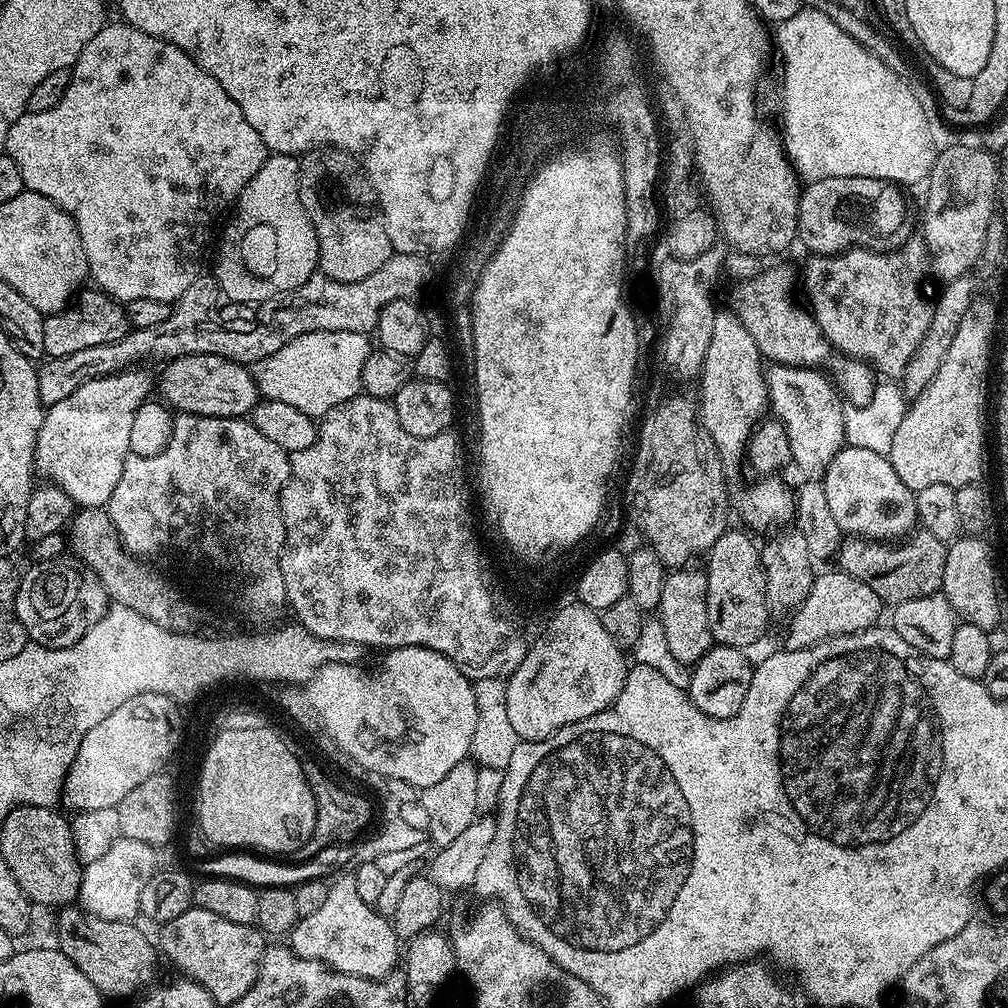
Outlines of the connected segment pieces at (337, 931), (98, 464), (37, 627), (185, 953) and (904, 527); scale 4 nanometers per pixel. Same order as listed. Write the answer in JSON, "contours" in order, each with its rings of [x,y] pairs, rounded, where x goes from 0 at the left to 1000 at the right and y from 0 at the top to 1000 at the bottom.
{"contours":[[[[337,867],[326,876],[320,899],[313,907],[295,913],[288,926],[288,939],[294,947],[311,952],[330,964],[364,972],[382,972],[395,960],[395,930],[386,910],[377,908],[368,897],[359,895],[348,867]]],[[[132,363],[121,369],[93,375],[77,383],[69,395],[47,402],[44,418],[36,432],[34,464],[39,471],[40,468],[44,471],[41,473],[47,479],[57,480],[65,486],[65,490],[69,490],[79,504],[103,504],[109,490],[113,490],[113,482],[117,482],[117,474],[121,474],[121,462],[129,451],[129,423],[133,419],[133,411],[153,389],[153,373],[145,366],[143,363]]],[[[61,554],[58,556],[47,556],[41,560],[33,559],[32,564],[26,566],[20,572],[20,580],[16,586],[16,612],[18,617],[22,617],[24,628],[28,630],[29,636],[40,639],[44,643],[67,643],[89,621],[93,621],[105,609],[109,602],[109,596],[101,577],[82,560],[71,554]]],[[[191,899],[177,907],[177,911],[158,918],[157,924],[157,940],[162,951],[164,948],[179,963],[176,965],[180,969],[199,976],[215,997],[229,998],[248,982],[248,978],[252,978],[264,939],[257,920],[228,915],[228,911]]],[[[838,442],[834,448],[827,450],[827,458],[823,458],[823,462],[817,467],[815,479],[827,518],[831,518],[834,529],[842,533],[856,532],[859,536],[885,538],[890,534],[900,533],[910,519],[908,491],[891,474],[891,470],[887,470],[887,464],[881,453],[867,450],[867,446]]]]}

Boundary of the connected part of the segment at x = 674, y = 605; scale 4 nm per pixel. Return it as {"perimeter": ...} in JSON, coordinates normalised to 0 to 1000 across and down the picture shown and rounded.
{"perimeter":[[[690,562],[666,564],[659,573],[653,616],[660,626],[665,649],[669,649],[669,653],[673,653],[673,657],[680,661],[693,657],[705,645],[708,638],[700,609],[701,580],[701,570],[695,564],[693,567]]]}

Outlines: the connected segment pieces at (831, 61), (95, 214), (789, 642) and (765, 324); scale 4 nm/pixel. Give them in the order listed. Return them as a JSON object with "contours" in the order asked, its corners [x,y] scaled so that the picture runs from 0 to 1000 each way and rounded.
{"contours":[[[[795,7],[793,19],[785,24],[773,25],[769,29],[770,36],[768,32],[768,48],[774,51],[774,60],[778,63],[773,130],[776,132],[778,154],[789,167],[791,176],[798,181],[815,177],[871,177],[890,185],[920,180],[925,172],[922,159],[926,157],[921,134],[918,134],[917,119],[910,106],[914,96],[905,92],[890,72],[831,26],[802,21],[813,21],[814,16],[812,9]]],[[[111,22],[104,23],[103,28],[97,30],[97,34],[93,34],[93,38],[89,38],[85,50],[81,50],[81,54],[75,59],[74,63],[69,68],[65,93],[62,93],[62,101],[58,101],[58,105],[53,105],[51,109],[42,109],[41,111],[27,110],[23,115],[9,122],[8,136],[6,137],[6,153],[10,157],[14,157],[14,161],[18,161],[18,170],[22,172],[22,181],[27,189],[37,190],[46,196],[50,196],[50,200],[57,202],[71,217],[73,224],[77,228],[77,236],[81,236],[81,248],[85,248],[85,260],[87,261],[87,272],[90,281],[95,281],[92,283],[98,289],[104,290],[112,298],[120,300],[126,300],[133,296],[153,296],[156,300],[165,300],[166,302],[171,302],[178,294],[185,292],[185,288],[192,280],[192,276],[200,273],[198,261],[202,258],[202,245],[206,242],[206,233],[210,230],[210,221],[217,216],[218,210],[224,209],[241,190],[244,190],[248,177],[258,175],[261,172],[262,162],[268,158],[267,149],[260,141],[256,129],[252,129],[252,125],[248,125],[248,121],[244,121],[240,109],[236,109],[236,101],[232,101],[232,97],[228,97],[224,93],[224,89],[220,89],[220,85],[216,85],[216,81],[212,81],[212,77],[208,77],[208,73],[204,73],[204,69],[200,69],[200,65],[196,65],[184,52],[177,50],[177,46],[173,46],[164,40],[153,38],[149,34],[141,34],[141,30],[131,28],[128,24],[122,22],[116,22],[116,24],[111,24]]],[[[826,565],[809,572],[798,596],[791,599],[785,608],[786,616],[782,619],[782,628],[778,631],[777,642],[783,647],[808,641],[816,635],[828,631],[838,631],[848,627],[857,627],[866,622],[873,611],[875,596],[859,581],[859,577],[851,577],[851,573],[843,573],[843,569]]],[[[762,266],[743,278],[738,278],[726,290],[724,308],[744,327],[744,335],[752,343],[755,354],[766,361],[783,361],[789,365],[813,366],[826,353],[823,377],[830,390],[842,402],[849,404],[863,400],[871,380],[870,370],[856,357],[847,357],[836,351],[827,352],[827,346],[815,331],[801,305],[790,303],[786,285],[792,282],[792,270],[786,266]]]]}

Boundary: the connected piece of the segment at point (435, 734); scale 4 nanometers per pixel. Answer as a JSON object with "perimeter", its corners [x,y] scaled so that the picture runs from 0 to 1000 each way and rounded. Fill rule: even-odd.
{"perimeter":[[[415,641],[390,643],[382,646],[380,651],[381,656],[374,663],[361,663],[362,661],[357,659],[324,659],[319,661],[316,667],[304,679],[304,693],[308,698],[313,698],[317,710],[321,710],[321,714],[325,714],[325,722],[329,722],[329,730],[333,730],[333,734],[337,734],[336,737],[341,738],[341,742],[345,742],[345,746],[348,746],[350,759],[358,758],[359,761],[374,766],[375,769],[379,770],[378,772],[399,773],[409,778],[412,783],[420,784],[431,780],[431,776],[437,775],[444,765],[450,764],[450,760],[454,760],[454,756],[465,753],[467,732],[474,715],[474,700],[471,699],[469,676],[460,671],[458,665],[454,665],[454,661],[450,661],[450,657],[446,657],[446,653],[442,653],[426,643],[416,643]]]}

